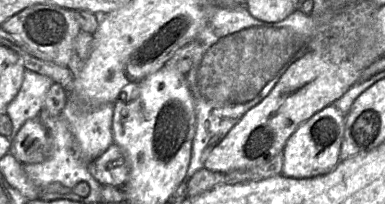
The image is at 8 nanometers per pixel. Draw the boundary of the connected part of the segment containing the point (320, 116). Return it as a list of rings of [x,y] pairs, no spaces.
[[[335,104],[315,113],[303,123],[287,141],[283,151],[282,175],[304,179],[324,175],[340,162],[340,149],[344,135],[346,115]]]

